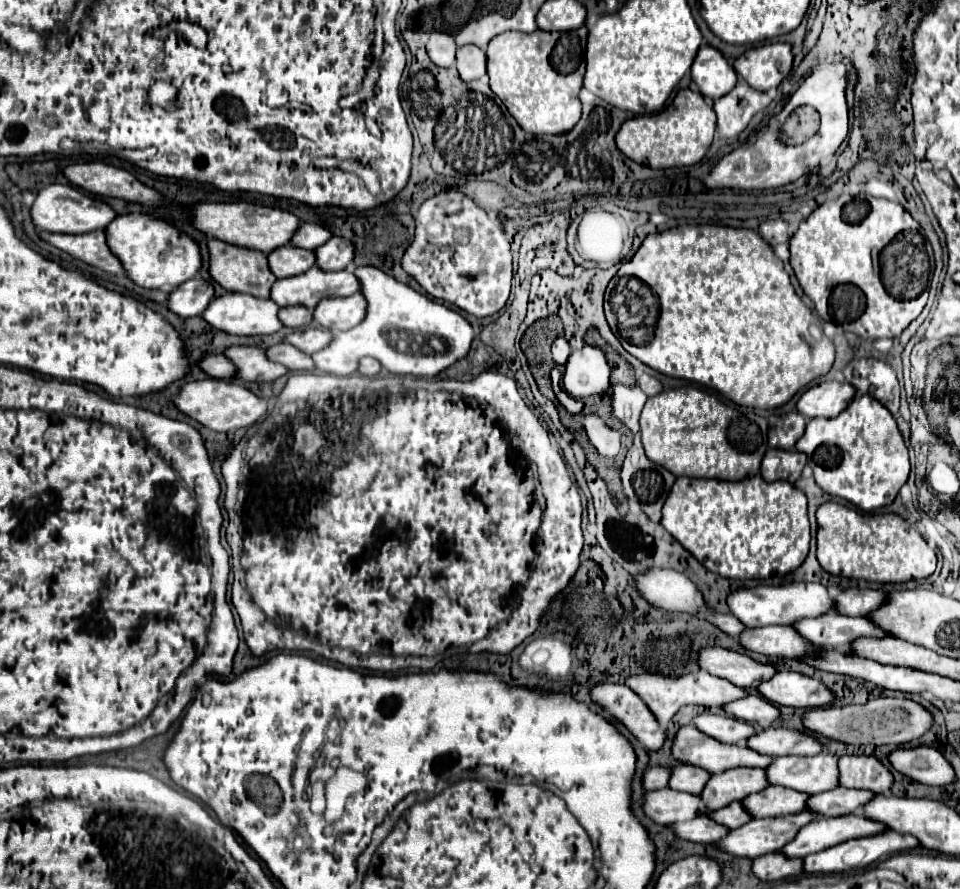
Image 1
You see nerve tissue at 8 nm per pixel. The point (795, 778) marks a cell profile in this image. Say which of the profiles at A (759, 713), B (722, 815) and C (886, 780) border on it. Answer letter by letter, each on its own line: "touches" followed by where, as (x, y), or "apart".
A: apart
B: apart
C: touches (838, 771)

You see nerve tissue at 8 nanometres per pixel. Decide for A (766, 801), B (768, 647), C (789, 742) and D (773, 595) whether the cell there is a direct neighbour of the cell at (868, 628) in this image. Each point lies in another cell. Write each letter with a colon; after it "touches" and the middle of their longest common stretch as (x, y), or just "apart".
A: apart
B: touches (805, 637)
C: apart
D: touches (813, 617)

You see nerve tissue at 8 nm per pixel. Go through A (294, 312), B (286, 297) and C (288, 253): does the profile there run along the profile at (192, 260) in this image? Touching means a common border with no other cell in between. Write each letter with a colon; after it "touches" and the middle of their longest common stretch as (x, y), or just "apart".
A: apart
B: apart
C: apart

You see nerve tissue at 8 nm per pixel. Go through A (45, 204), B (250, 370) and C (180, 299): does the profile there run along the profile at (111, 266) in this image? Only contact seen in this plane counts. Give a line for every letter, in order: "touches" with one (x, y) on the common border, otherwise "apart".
A: touches (71, 234)
B: apart
C: apart

